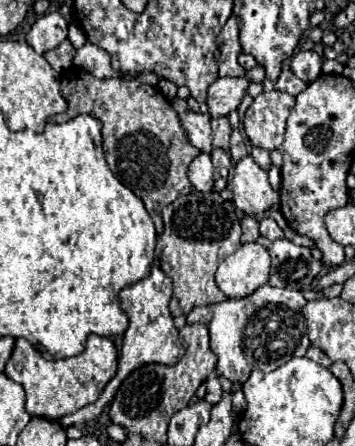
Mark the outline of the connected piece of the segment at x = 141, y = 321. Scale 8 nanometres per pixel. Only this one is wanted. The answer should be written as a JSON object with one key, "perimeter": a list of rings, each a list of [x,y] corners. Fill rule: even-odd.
{"perimeter":[[[152,267],[150,275],[134,285],[128,285],[120,291],[120,307],[126,311],[128,319],[130,319],[130,325],[124,333],[124,343],[122,343],[122,349],[120,349],[120,359],[118,359],[118,371],[116,375],[112,377],[112,381],[104,387],[102,395],[98,397],[96,403],[92,405],[86,405],[84,409],[68,415],[68,417],[62,417],[60,423],[64,427],[70,427],[70,425],[76,425],[76,423],[86,423],[94,417],[100,415],[100,411],[104,409],[104,405],[108,405],[112,401],[112,397],[116,395],[116,389],[118,385],[138,367],[142,365],[150,365],[150,363],[160,363],[160,365],[174,365],[182,355],[184,355],[184,349],[178,341],[178,329],[174,327],[174,321],[172,321],[172,315],[168,311],[168,303],[170,303],[170,297],[172,297],[172,279],[160,269],[160,267]]]}

